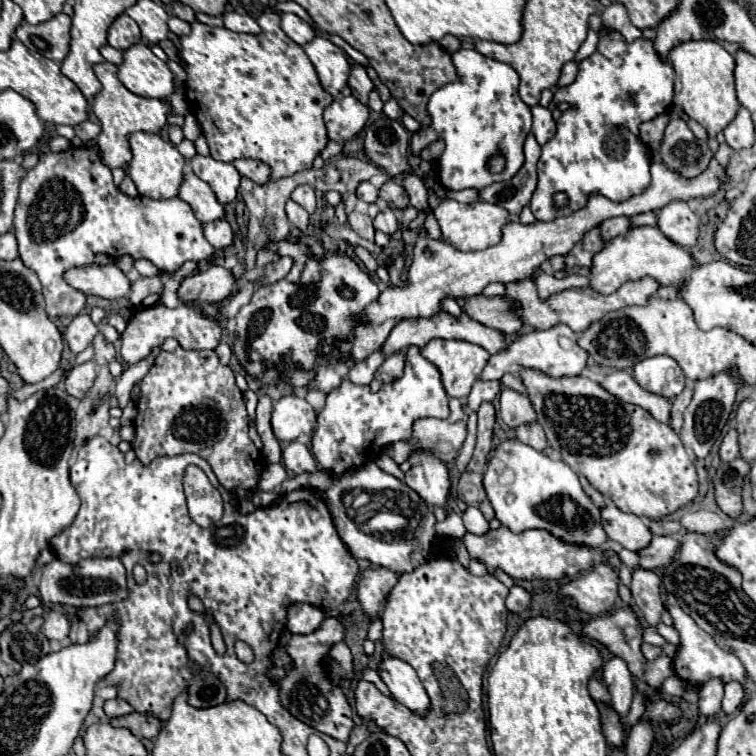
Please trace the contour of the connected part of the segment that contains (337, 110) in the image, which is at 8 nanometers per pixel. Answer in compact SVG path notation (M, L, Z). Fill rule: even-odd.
M354 96L336 98L324 110L324 122L328 128L328 138L334 142L352 140L368 120L368 106L358 102Z

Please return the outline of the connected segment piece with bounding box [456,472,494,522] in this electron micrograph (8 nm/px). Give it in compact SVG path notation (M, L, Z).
M464 472L460 476L458 482L458 498L464 500L468 506L474 506L478 510L482 510L484 518L490 522L494 518L494 510L486 498L486 492L482 488L482 474L474 474L474 472Z

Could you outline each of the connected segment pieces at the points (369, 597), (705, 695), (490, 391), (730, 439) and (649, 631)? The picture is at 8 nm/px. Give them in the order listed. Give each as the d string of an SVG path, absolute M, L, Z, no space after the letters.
M370 568L362 574L358 582L358 602L368 616L376 618L384 596L394 588L396 580L398 576L386 568Z
M710 678L702 688L700 688L700 712L704 716L716 716L720 712L720 702L722 702L722 694L724 694L724 684L720 678Z
M476 380L476 384L472 386L468 398L466 398L466 406L470 410L478 410L478 406L482 402L492 402L500 392L500 382L486 382L486 380Z
M732 428L728 430L728 434L724 436L722 444L720 444L720 458L722 462L732 462L734 458L740 456L740 448L738 448L738 430Z
M646 626L646 628L644 628L642 640L648 642L648 644L656 644L656 646L664 646L664 642L666 642L666 640L658 634L658 630L656 630L654 626Z

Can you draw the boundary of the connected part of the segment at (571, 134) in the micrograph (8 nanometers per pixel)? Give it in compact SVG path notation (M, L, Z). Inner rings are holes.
M602 28L598 34L600 34L598 48L592 56L580 62L576 80L569 86L554 90L554 102L567 103L569 108L566 112L562 112L562 118L558 120L558 132L554 134L552 140L548 140L542 146L542 156L538 160L538 190L534 190L532 194L530 210L538 220L544 222L562 216L562 212L570 212L570 208L576 212L586 204L588 196L602 194L608 200L624 202L632 196L642 194L652 182L648 148L634 134L638 134L640 122L652 120L672 106L674 70L670 62L662 60L660 54L654 50L652 40L638 38L634 42L626 42L620 36L620 32L616 30L610 32L606 28ZM630 92L636 94L636 102L628 100L624 106L622 102L624 98L620 94ZM618 112L620 114L630 112L632 116L620 118ZM636 112L638 122L634 116ZM556 190L570 194L568 208L564 210L552 208L552 194Z

